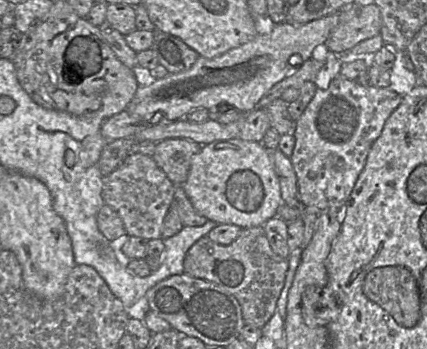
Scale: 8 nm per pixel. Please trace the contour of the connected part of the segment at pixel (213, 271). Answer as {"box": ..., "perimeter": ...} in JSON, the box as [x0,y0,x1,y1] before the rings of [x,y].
{"box":[184,226,288,329],"perimeter":[[[263,226],[244,228],[229,245],[212,241],[207,235],[197,240],[186,252],[184,273],[210,281],[233,295],[239,302],[245,325],[260,329],[270,320],[277,306],[288,270],[288,259],[271,249]]]}

